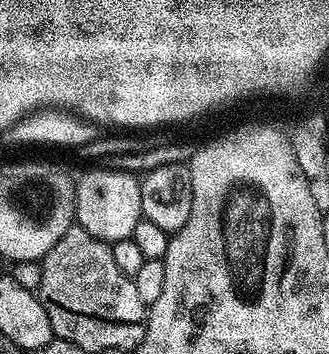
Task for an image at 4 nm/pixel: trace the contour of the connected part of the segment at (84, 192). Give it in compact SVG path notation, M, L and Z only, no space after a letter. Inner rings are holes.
M102 166L96 168L96 172L87 172L80 180L74 181L75 220L78 227L99 240L130 240L133 226L143 219L140 177L134 172L118 172Z

